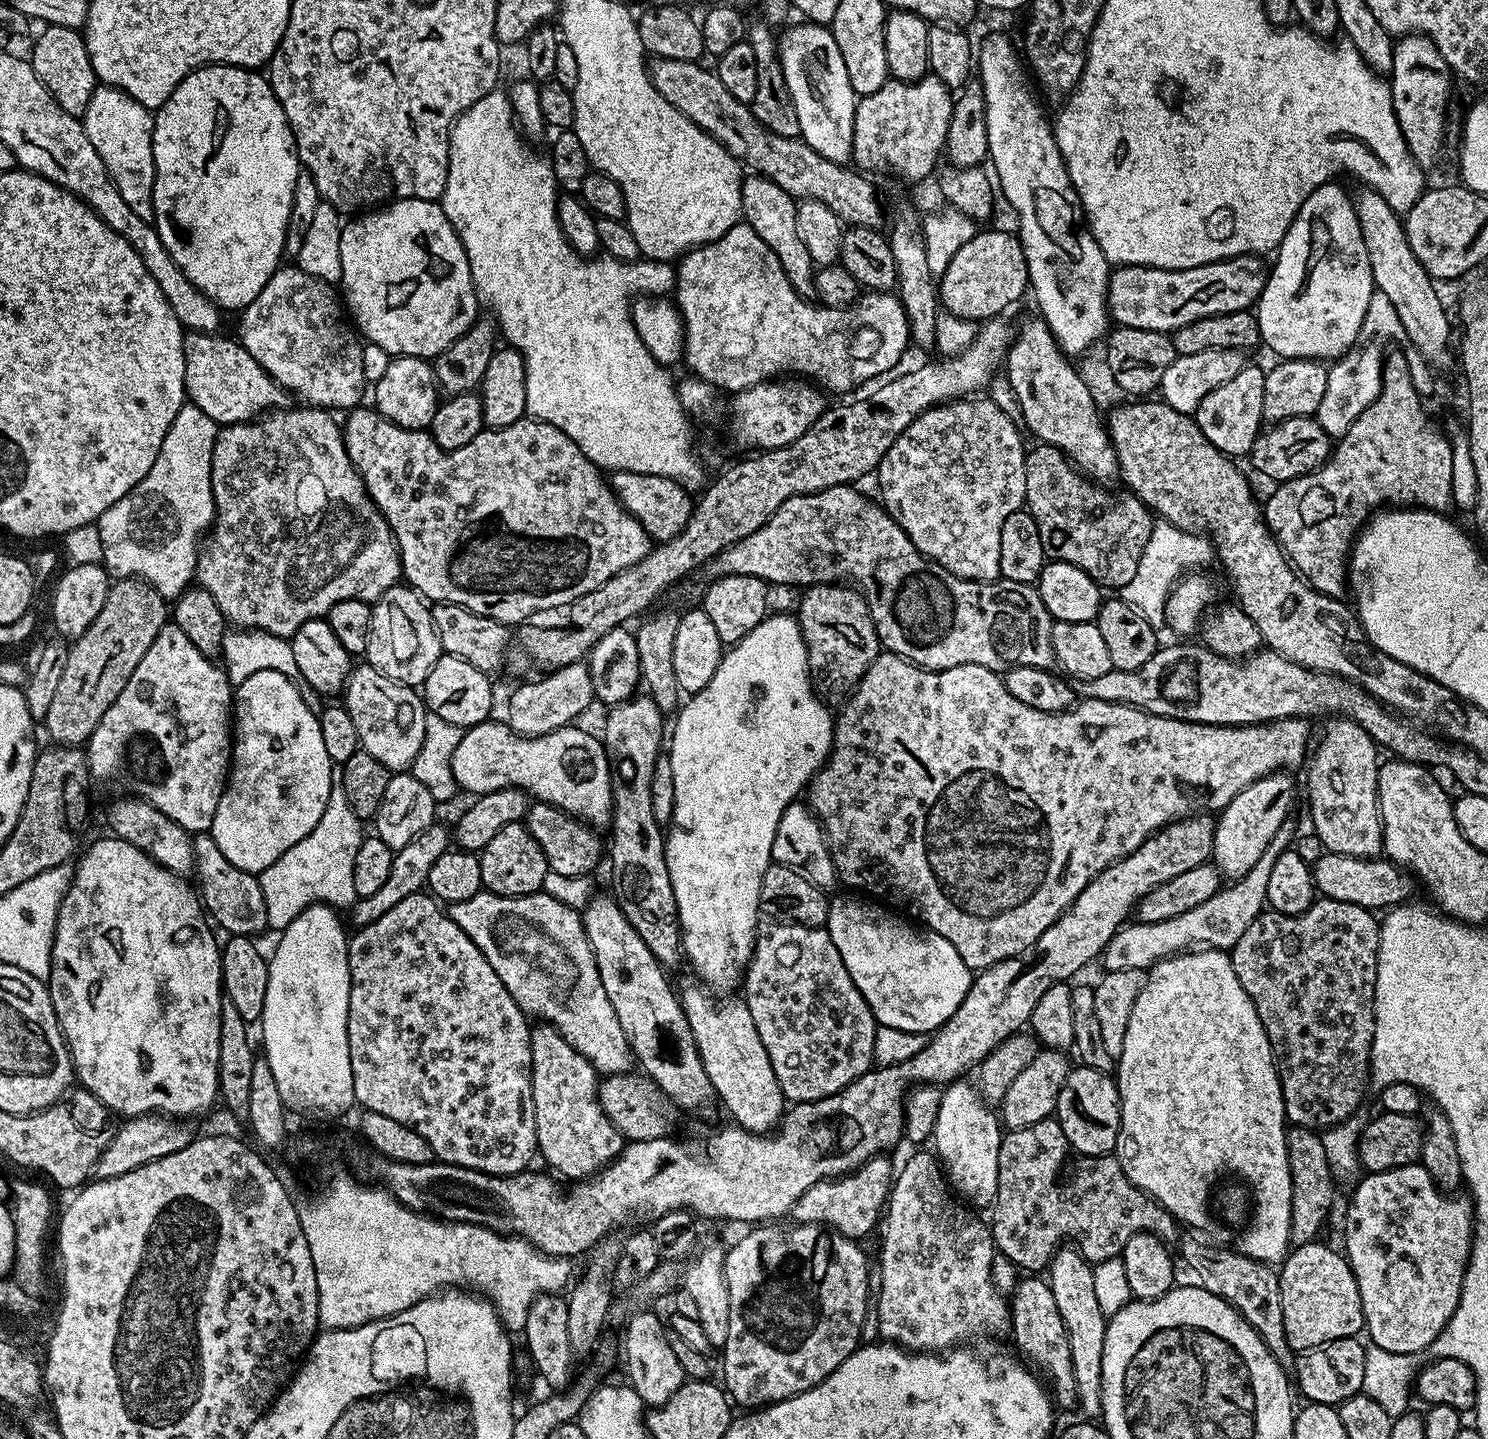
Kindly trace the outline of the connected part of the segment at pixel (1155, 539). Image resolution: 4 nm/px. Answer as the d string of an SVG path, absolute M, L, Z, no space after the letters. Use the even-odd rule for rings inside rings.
M1167 522L1153 523L1150 542L1146 542L1146 550L1142 550L1142 558L1138 562L1138 571L1124 588L1119 589L1119 599L1136 609L1146 622L1153 626L1164 624L1164 611L1168 595L1181 576L1200 570L1203 564L1214 560L1214 544L1207 535L1188 532Z

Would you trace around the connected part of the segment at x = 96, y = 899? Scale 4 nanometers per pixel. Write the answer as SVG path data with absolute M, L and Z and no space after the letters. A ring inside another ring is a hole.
M113 834L106 835L105 840L96 840L84 852L84 857L80 861L75 861L76 868L72 872L72 883L68 886L68 892L62 898L60 909L58 910L58 918L56 919L56 929L54 930L54 942L52 943L52 969L47 978L48 993L52 999L54 1006L54 1014L60 1023L60 1029L64 1035L64 1040L68 1044L68 1053L72 1059L72 1070L75 1079L78 1081L79 1087L85 1092L94 1094L94 1098L107 1106L108 1111L120 1118L133 1118L135 1116L147 1116L149 1114L163 1114L169 1118L188 1118L184 1116L200 1116L212 1103L217 1103L218 1093L220 1091L220 1083L218 1082L218 1030L220 1029L220 1001L222 999L222 985L220 982L220 949L221 945L216 944L217 933L214 931L213 925L210 923L209 917L206 915L203 903L198 895L197 889L193 887L183 876L176 876L170 870L166 870L158 862L154 862L154 858L150 858L142 850L138 850L138 846L130 846L130 842L120 840Z

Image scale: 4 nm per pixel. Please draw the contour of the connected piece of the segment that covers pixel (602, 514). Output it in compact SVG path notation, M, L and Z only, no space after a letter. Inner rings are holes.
M357 406L347 413L348 421L343 421L342 424L344 445L350 462L356 468L356 473L364 480L372 503L382 513L384 520L396 535L403 579L419 592L425 601L453 604L507 626L519 626L531 621L536 613L542 610L550 610L554 606L566 606L582 598L582 594L598 590L602 582L642 562L654 547L654 541L648 537L646 530L642 530L642 526L616 499L605 473L597 468L594 462L590 462L590 458L586 458L586 454L582 454L579 446L570 438L566 438L562 430L558 430L558 426L541 424L535 418L525 418L505 428L488 428L480 432L478 438L474 438L474 442L466 442L466 446L453 452L443 452L438 442L434 442L431 431L415 432L403 428L381 416L375 407L364 407Z

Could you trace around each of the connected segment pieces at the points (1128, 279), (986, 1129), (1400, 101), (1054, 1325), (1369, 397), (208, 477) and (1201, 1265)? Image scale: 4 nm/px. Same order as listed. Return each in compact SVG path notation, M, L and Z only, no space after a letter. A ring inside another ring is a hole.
M1259 255L1235 256L1213 264L1182 270L1125 264L1111 269L1108 278L1108 315L1121 328L1171 334L1198 318L1246 312L1260 299L1269 269Z
M961 1078L940 1093L938 1122L932 1132L934 1152L942 1161L946 1179L955 1195L973 1209L991 1209L998 1194L998 1154L1002 1143L1002 1124L992 1112L975 1083L967 1084ZM944 1159L944 1160L943 1160Z
M1409 34L1395 41L1390 73L1394 114L1410 154L1421 166L1434 163L1444 148L1444 127L1448 124L1448 99L1452 96L1452 80L1454 76L1448 63L1430 37Z
M1028 1274L1016 1283L1010 1297L1010 1336L1016 1339L1016 1344L1020 1347L1019 1355L1029 1365L1035 1366L1046 1381L1055 1407L1075 1409L1076 1387L1074 1362L1070 1362L1070 1340L1066 1338L1066 1326L1062 1326L1062 1314L1058 1314L1054 1290L1050 1290L1047 1279Z
M1373 291L1370 306L1366 306L1366 318L1362 318L1362 326L1358 330L1356 343L1348 347L1348 351L1329 367L1326 378L1326 394L1316 407L1315 419L1326 430L1326 434L1339 438L1350 430L1350 426L1378 398L1384 381L1384 357L1391 340L1405 339L1404 327L1398 318L1398 310L1386 298L1386 294Z
M191 402L180 407L146 478L100 515L103 565L109 577L144 580L169 602L180 597L182 586L193 583L202 537L216 518L212 459L217 435L214 418L202 414Z
M1181 1239L1178 1249L1184 1260L1196 1271L1199 1287L1210 1290L1218 1298L1222 1298L1230 1306L1234 1306L1254 1326L1254 1330L1266 1342L1270 1354L1286 1370L1295 1365L1297 1353L1292 1351L1290 1342L1286 1342L1286 1326L1282 1322L1282 1286L1280 1273L1275 1267L1263 1264L1241 1252L1234 1252L1227 1246L1217 1246L1212 1242Z

